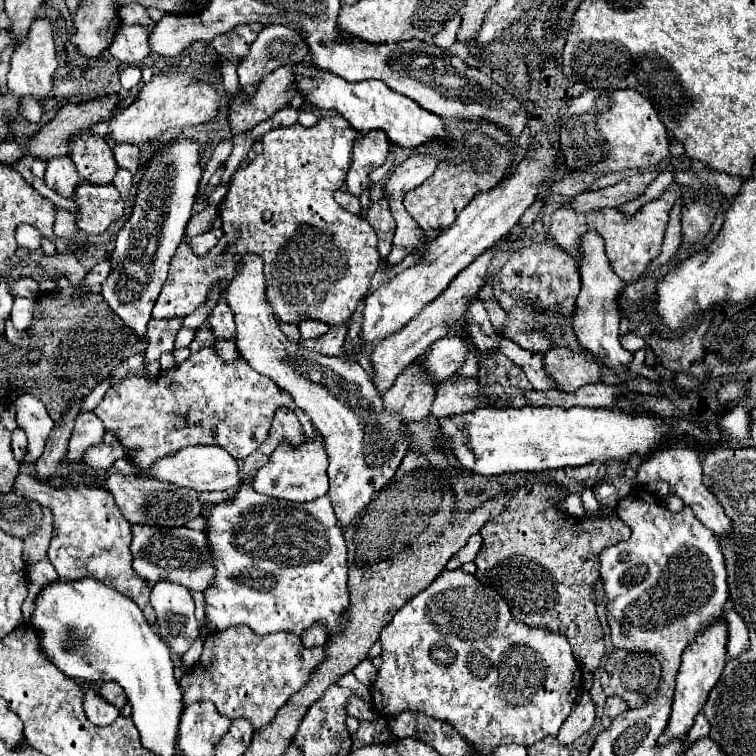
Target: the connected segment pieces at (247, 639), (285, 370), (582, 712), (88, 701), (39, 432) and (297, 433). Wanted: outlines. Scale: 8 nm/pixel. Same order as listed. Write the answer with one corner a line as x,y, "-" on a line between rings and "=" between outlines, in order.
246,625
210,633
204,641
200,661
190,675
180,679
184,705
190,705
196,699
210,699
220,715
230,719
244,717
252,723
254,731
258,731
262,725
268,725
278,709
310,681
312,671
316,671
324,657
324,647
304,647
304,643
292,633
256,635
=
244,255
238,275
228,285
228,305
236,317
236,347
252,369
270,377
280,389
290,393
316,429
326,439
328,453
328,497
334,505
336,519
346,531
356,515
382,491
394,477
396,467
408,453
410,431
400,423
398,415
384,413
370,375
358,361
344,357
326,357
304,349
300,343
290,343
274,321
274,311
266,303
262,259
=
584,691
584,693
578,697
578,701
576,701
576,705
572,707
570,715
566,717
566,721
562,723
560,733
558,733
558,741
560,741
562,745
574,743
580,735
584,735
584,733
588,733
588,731
592,729
594,717
596,717
596,713
594,713
594,703
592,703
590,695
=
82,687
82,701
84,701
84,713
86,717
98,725
98,727
106,727
112,725
118,717
120,717
120,709
116,709
114,705
108,705
108,701
104,701
104,697
98,695
98,691
94,691
92,687
=
20,395
14,401
14,407
16,407
18,425
26,431
28,437
26,463
34,463
44,451
44,443
50,431
54,429
54,421
50,419
44,403
32,395
=
280,407
276,411
276,415
274,415
268,439
260,445
260,451
264,455
270,455
280,443
288,443
292,447
298,447
304,441
306,441
306,437
304,437
302,425
298,423
296,413
292,409
288,409
288,407

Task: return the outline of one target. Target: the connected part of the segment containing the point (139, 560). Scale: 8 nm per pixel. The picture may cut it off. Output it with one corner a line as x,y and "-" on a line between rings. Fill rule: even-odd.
132,525
130,551
134,555
134,571
146,581
170,581
186,589
204,591
214,579
212,557
202,531
192,531
188,527
160,529
152,525

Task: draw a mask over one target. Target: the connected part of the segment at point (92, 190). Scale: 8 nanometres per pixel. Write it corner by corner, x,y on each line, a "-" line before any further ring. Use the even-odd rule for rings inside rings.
80,183
74,201
80,205
76,225
90,235
104,233
110,223
124,215
124,201
114,185

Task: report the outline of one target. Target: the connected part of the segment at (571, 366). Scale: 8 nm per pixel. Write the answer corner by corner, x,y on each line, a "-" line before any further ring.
567,346
550,349
544,357
544,367
560,391
576,391
586,383
600,381
598,365
584,355
572,353

